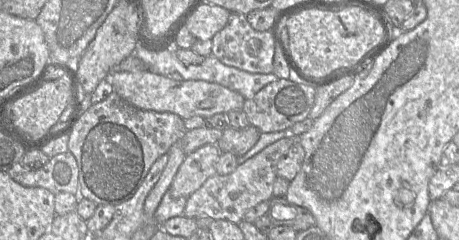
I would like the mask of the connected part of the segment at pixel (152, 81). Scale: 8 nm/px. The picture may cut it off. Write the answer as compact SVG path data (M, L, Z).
M148 70L110 72L106 80L112 85L113 91L131 105L142 110L173 113L183 120L194 116L207 119L217 113L241 111L246 100L240 93L217 83L202 80L176 81Z

